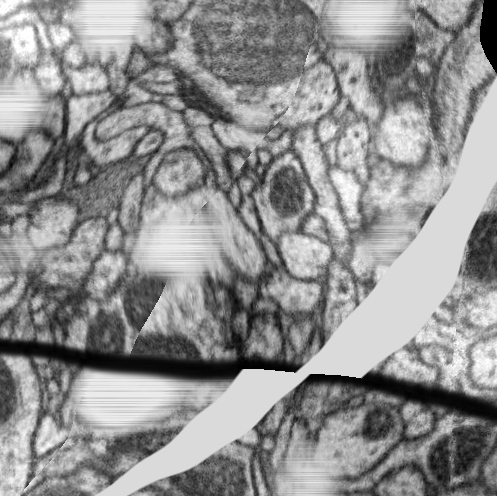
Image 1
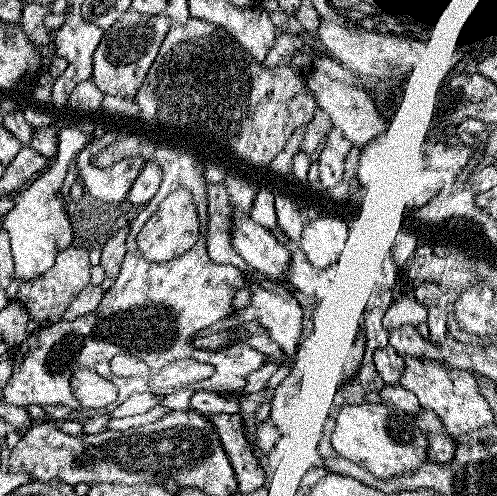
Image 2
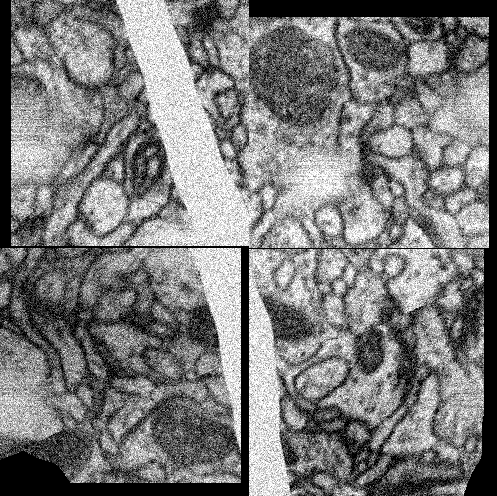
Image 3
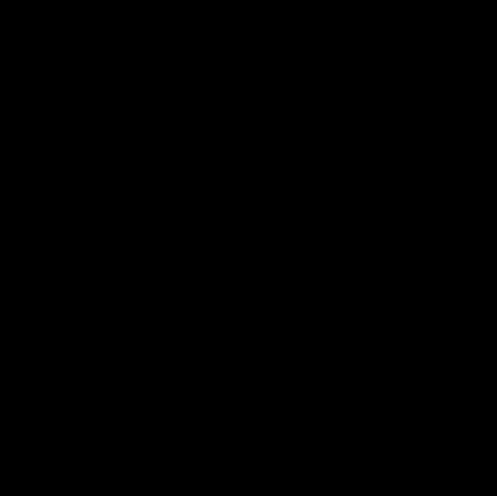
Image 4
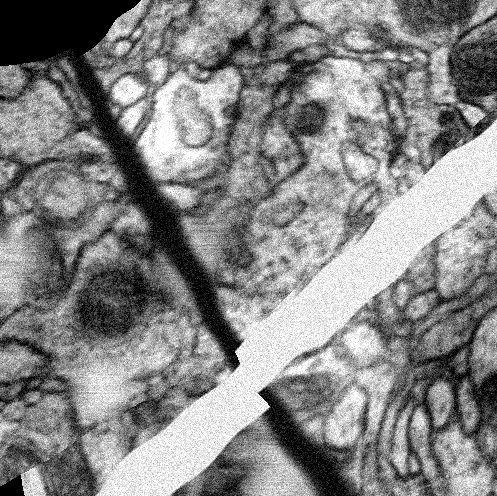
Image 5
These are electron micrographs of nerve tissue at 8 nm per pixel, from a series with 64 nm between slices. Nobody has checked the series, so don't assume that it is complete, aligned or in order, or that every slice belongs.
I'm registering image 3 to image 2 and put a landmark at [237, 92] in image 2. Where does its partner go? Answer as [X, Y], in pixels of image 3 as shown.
[257, 62]

